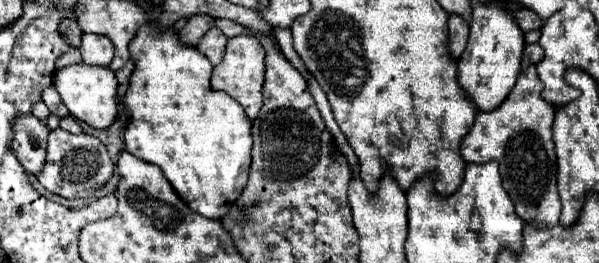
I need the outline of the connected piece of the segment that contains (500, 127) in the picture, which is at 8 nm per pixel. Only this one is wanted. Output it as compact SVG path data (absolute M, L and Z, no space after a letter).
M536 66L522 72L506 96L506 100L490 110L478 112L476 120L460 144L464 162L500 162L500 174L506 192L510 194L516 214L538 226L556 226L560 218L560 196L556 190L556 154L552 142L554 106L542 100L542 82Z

